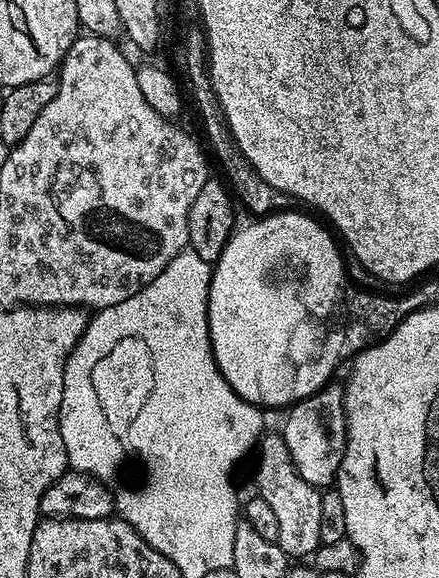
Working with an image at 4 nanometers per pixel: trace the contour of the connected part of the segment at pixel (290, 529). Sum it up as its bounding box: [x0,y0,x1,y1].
[255,432,321,559]

